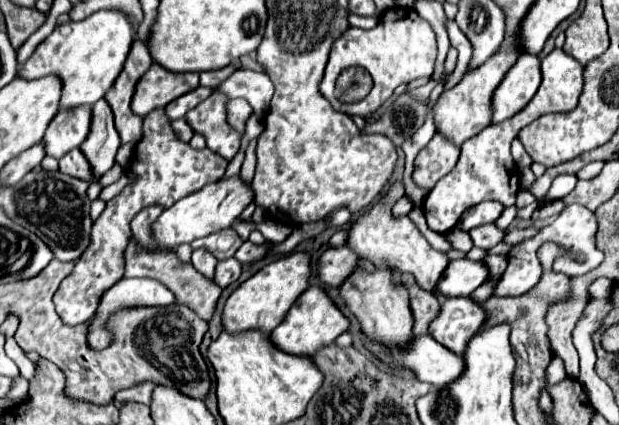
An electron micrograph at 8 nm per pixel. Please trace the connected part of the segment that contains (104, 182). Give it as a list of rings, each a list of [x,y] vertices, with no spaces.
[[[114,164],[114,166],[102,176],[99,180],[99,184],[102,188],[116,182],[122,175],[123,168],[119,164]]]

